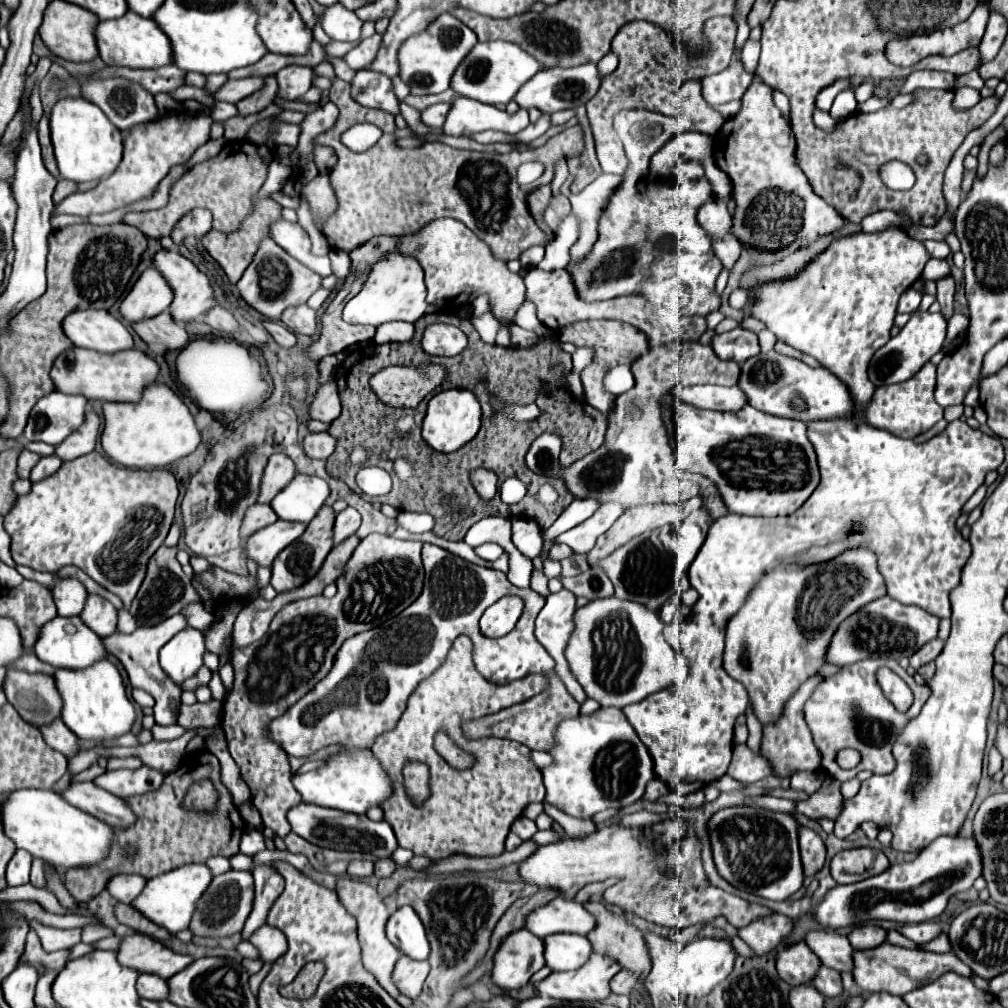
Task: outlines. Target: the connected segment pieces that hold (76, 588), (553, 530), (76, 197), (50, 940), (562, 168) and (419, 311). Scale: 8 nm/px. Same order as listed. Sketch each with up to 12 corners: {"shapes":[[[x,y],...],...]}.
{"shapes":[[[74,578],[52,588],[58,614],[80,616],[86,588]],[[576,498],[542,538],[562,532],[588,520],[598,510],[594,498]],[[210,116],[132,126],[116,174],[54,206],[78,216],[130,206],[210,140]],[[34,928],[44,950],[56,952],[80,942],[80,928]],[[566,160],[556,162],[552,192],[558,194],[568,176]],[[388,254],[344,306],[348,324],[416,322],[426,306],[414,258]]]}

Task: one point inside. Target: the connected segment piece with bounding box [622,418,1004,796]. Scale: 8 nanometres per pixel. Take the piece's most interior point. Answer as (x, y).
(901, 500)

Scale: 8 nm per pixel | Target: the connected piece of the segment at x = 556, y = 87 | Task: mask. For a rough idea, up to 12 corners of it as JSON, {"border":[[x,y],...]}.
{"border":[[594,62],[542,68],[516,94],[520,108],[554,114],[600,88]]}

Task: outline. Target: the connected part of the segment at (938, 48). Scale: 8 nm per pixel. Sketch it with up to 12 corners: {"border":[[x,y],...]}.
{"border":[[984,2],[966,22],[892,40],[892,64],[912,66],[928,54],[952,56],[978,46],[990,10]]}

